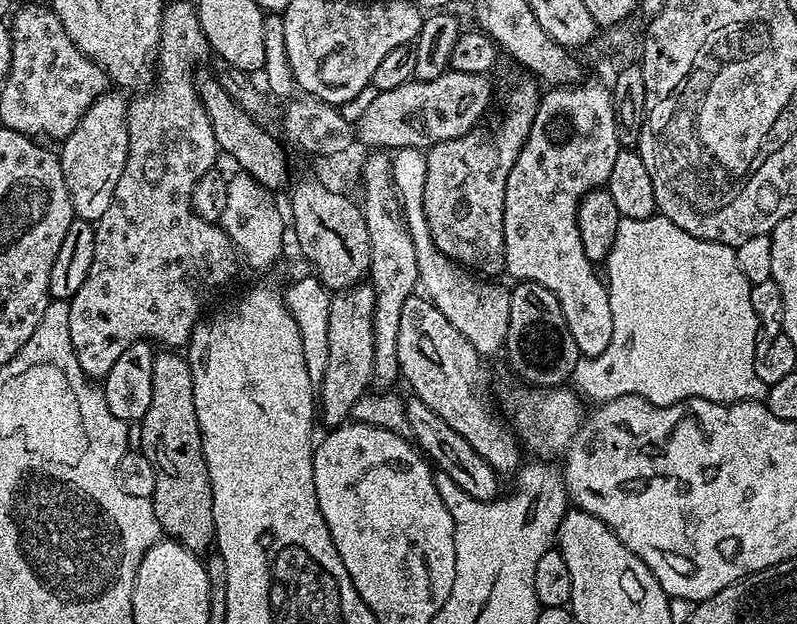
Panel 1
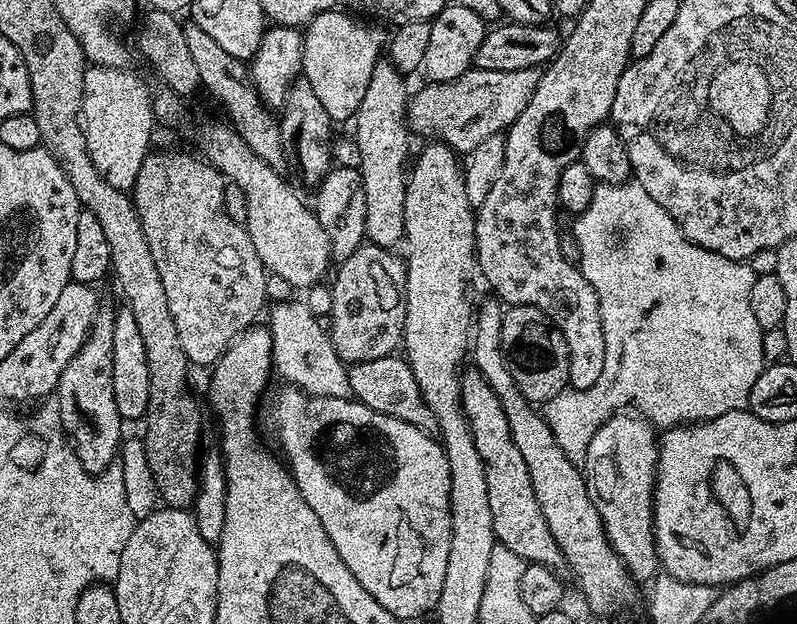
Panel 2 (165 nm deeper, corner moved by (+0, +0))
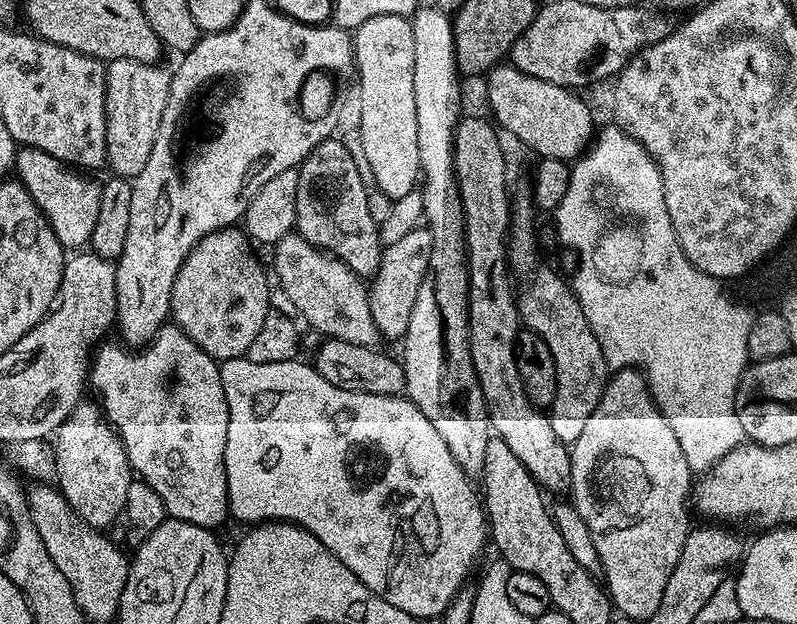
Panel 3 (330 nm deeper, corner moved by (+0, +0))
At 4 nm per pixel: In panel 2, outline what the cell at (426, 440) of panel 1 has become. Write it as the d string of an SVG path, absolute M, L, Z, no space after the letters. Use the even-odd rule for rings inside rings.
M403 355L370 358L370 362L353 364L348 368L348 381L352 396L370 406L370 410L378 410L378 414L390 414L390 418L398 418L401 422L410 422L410 426L418 426L418 430L429 434L437 431L434 410L426 406L418 378L414 378L414 370Z

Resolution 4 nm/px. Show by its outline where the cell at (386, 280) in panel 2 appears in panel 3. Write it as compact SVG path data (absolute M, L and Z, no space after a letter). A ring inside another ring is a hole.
M424 226L410 230L406 238L398 238L398 242L383 249L380 265L371 277L367 290L370 314L374 314L374 326L378 326L385 341L403 341L410 326L410 313L414 310L414 301L418 298L418 286L422 286L422 278L426 278L428 273L431 249L432 235Z

